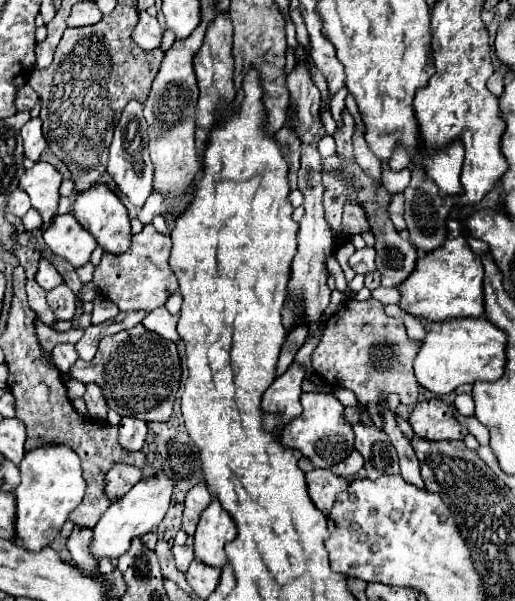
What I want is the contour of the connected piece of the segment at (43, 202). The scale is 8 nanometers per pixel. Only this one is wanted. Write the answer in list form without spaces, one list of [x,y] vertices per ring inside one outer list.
[[[36,162],[30,170],[24,172],[24,176],[18,182],[18,188],[22,188],[30,196],[32,208],[42,214],[44,222],[50,222],[56,214],[56,206],[60,200],[60,184],[62,174],[52,164]]]

